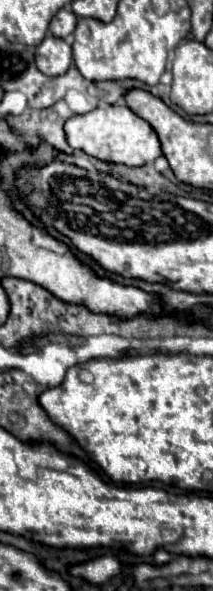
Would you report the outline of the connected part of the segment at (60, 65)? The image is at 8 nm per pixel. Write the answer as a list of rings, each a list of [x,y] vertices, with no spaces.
[[[46,35],[36,49],[36,65],[44,75],[64,75],[72,67],[72,49],[64,39]]]

